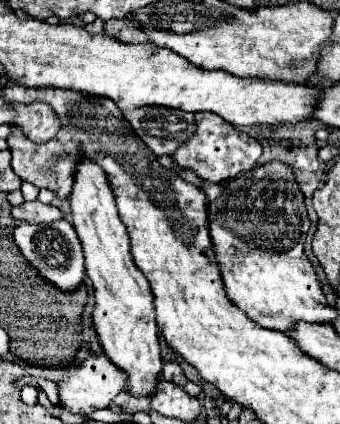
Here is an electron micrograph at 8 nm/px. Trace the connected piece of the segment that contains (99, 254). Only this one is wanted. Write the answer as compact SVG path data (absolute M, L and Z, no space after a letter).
M82 161L74 179L74 191L70 195L72 225L78 233L84 251L86 275L94 287L94 311L92 321L98 333L104 355L128 375L128 393L134 397L150 397L156 391L162 355L158 343L158 327L154 315L154 297L142 271L134 265L130 255L130 237L122 225L112 195L112 187L104 177L104 171L92 163Z

